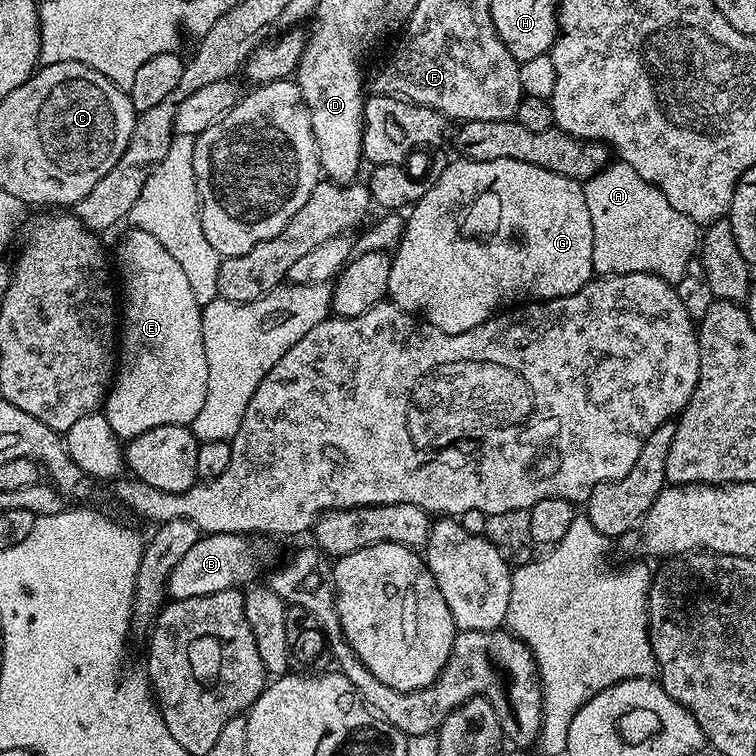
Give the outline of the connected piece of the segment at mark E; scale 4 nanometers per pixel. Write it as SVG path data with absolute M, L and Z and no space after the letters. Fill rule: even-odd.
M132 228L121 242L116 260L120 263L120 276L124 279L122 331L118 336L118 367L102 405L102 413L109 420L114 434L127 442L154 430L154 426L191 425L192 420L198 418L198 410L202 410L202 402L206 402L208 367L202 342L202 306L170 250L166 250L158 238L146 234L146 230Z

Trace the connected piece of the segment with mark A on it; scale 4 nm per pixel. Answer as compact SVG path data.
M623 162L609 163L608 167L583 181L586 207L590 210L590 222L594 226L594 250L592 270L600 276L621 276L631 272L645 272L660 276L663 280L675 282L686 274L686 266L698 252L698 226L686 214L674 210L662 194L634 166Z

